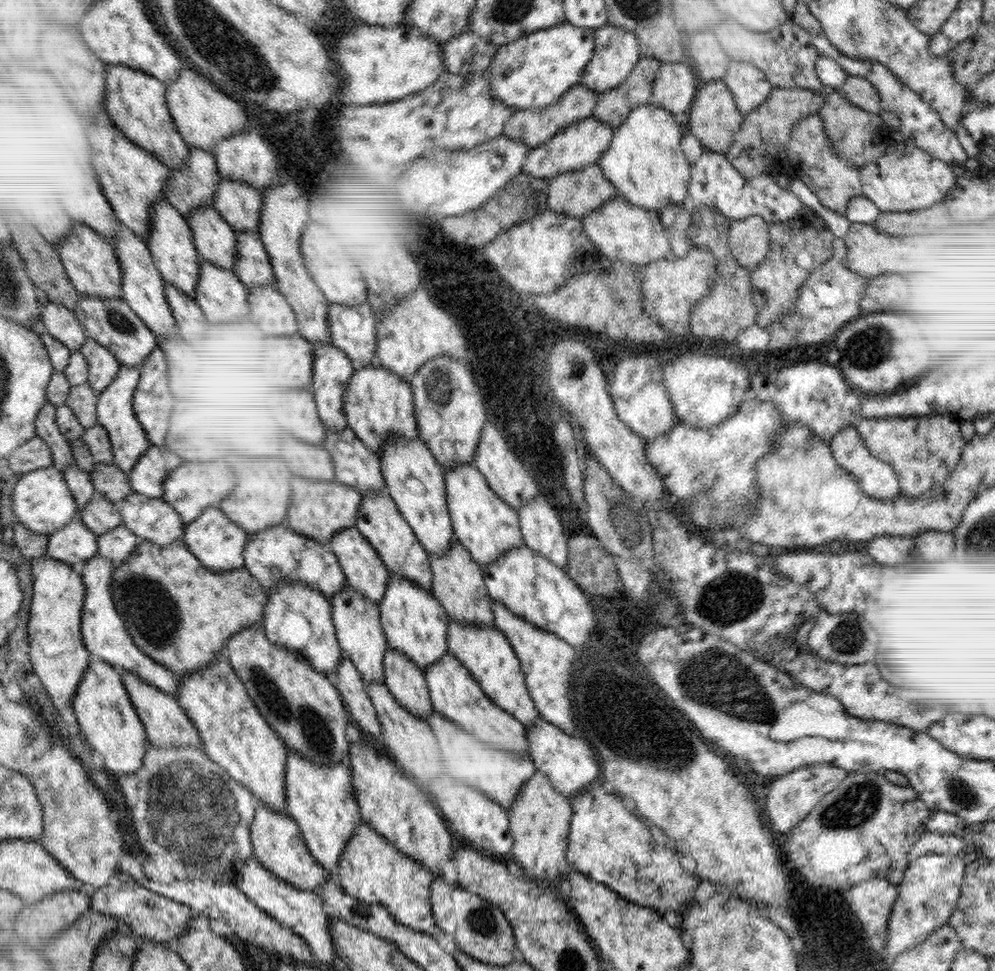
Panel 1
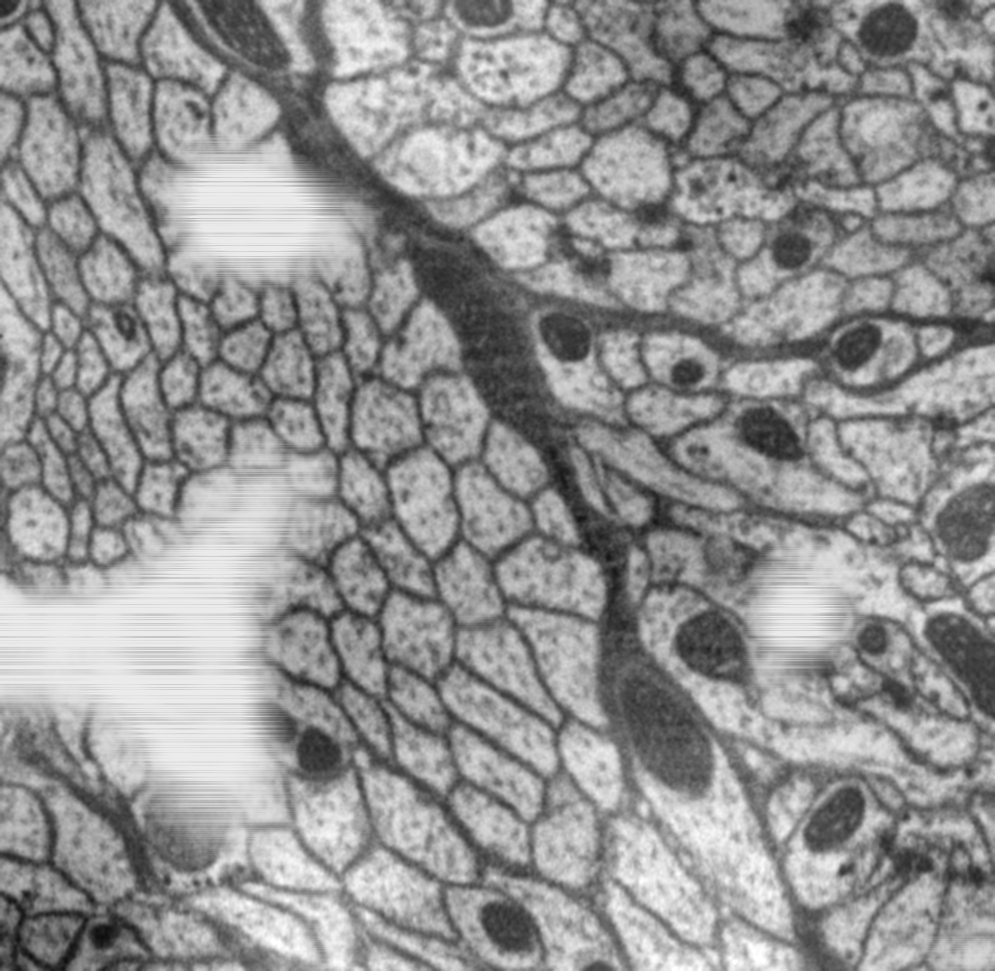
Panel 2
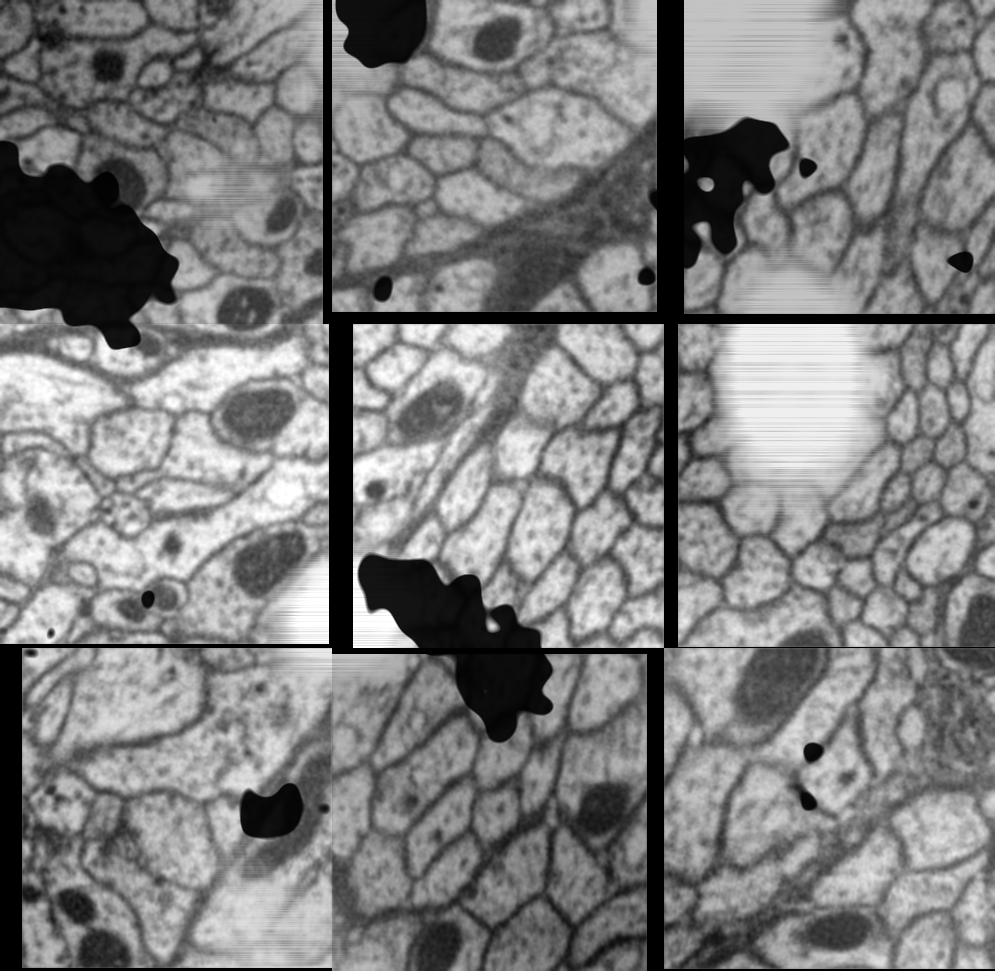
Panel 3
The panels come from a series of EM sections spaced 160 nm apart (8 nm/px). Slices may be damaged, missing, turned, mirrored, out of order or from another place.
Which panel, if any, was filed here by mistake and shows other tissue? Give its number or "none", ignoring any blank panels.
none

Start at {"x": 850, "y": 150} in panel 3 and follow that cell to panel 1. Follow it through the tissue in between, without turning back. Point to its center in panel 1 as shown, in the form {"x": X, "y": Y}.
{"x": 135, "y": 99}

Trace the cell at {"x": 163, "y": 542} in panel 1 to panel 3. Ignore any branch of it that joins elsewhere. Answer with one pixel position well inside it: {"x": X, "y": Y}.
{"x": 815, "y": 568}

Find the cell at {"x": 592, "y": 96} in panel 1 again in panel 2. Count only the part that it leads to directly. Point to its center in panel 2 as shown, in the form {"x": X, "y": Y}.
{"x": 514, "y": 125}

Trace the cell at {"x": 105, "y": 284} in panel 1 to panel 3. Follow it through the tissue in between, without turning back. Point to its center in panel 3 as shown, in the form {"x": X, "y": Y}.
{"x": 896, "y": 308}

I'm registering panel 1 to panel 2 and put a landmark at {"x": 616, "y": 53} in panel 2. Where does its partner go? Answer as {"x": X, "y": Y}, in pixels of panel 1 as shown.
{"x": 619, "y": 27}

